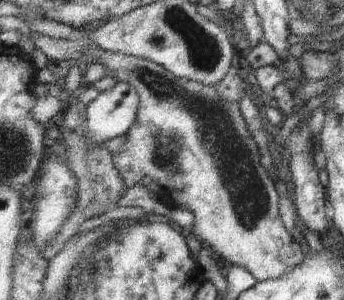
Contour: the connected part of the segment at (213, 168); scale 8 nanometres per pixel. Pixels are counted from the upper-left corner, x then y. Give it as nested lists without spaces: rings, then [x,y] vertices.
[[[100,47],[95,51],[95,55],[92,54],[90,57],[94,59],[93,62],[87,62],[87,65],[90,64],[99,64],[103,66],[108,71],[108,76],[113,77],[118,82],[126,82],[131,84],[139,96],[140,104],[138,109],[138,116],[135,124],[133,124],[132,130],[126,136],[126,141],[122,147],[122,151],[119,154],[113,154],[113,163],[117,172],[122,174],[125,184],[129,188],[137,186],[137,183],[141,183],[147,186],[148,191],[152,191],[157,196],[163,198],[165,203],[171,207],[175,208],[178,206],[179,209],[184,209],[191,211],[195,217],[193,224],[188,229],[188,233],[194,235],[204,246],[208,247],[213,255],[221,256],[225,261],[228,261],[231,264],[241,266],[245,268],[254,278],[259,281],[267,281],[269,278],[277,279],[283,278],[285,274],[291,272],[291,268],[297,268],[303,264],[305,256],[303,256],[303,250],[299,246],[299,242],[295,242],[294,238],[291,237],[290,232],[287,228],[283,226],[281,222],[281,216],[279,216],[279,192],[275,188],[275,184],[267,170],[261,166],[261,154],[259,154],[259,146],[255,144],[253,136],[251,136],[251,130],[239,110],[238,104],[233,104],[233,102],[225,102],[219,92],[215,90],[213,86],[205,86],[201,82],[191,81],[187,78],[177,78],[173,72],[165,70],[163,66],[159,66],[151,60],[135,57],[129,54],[121,54],[121,52],[112,52],[111,50],[105,50],[105,48]]]

